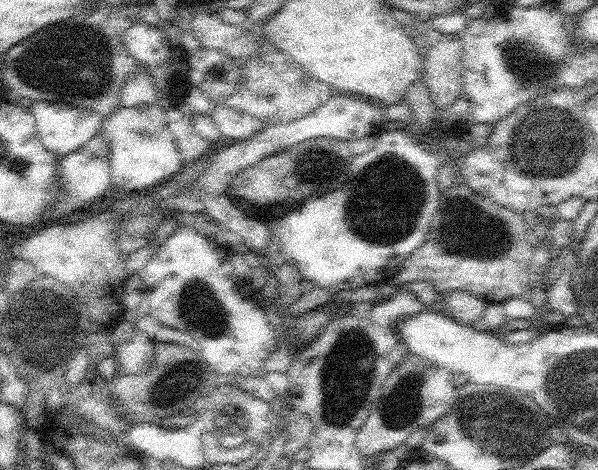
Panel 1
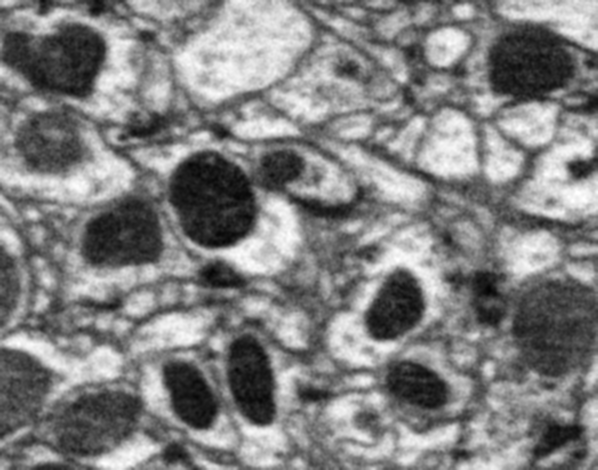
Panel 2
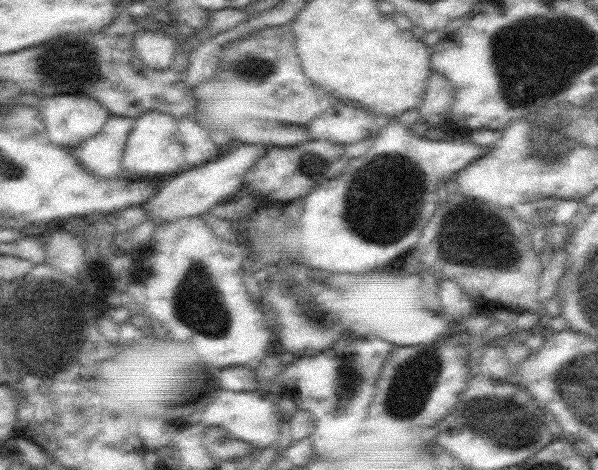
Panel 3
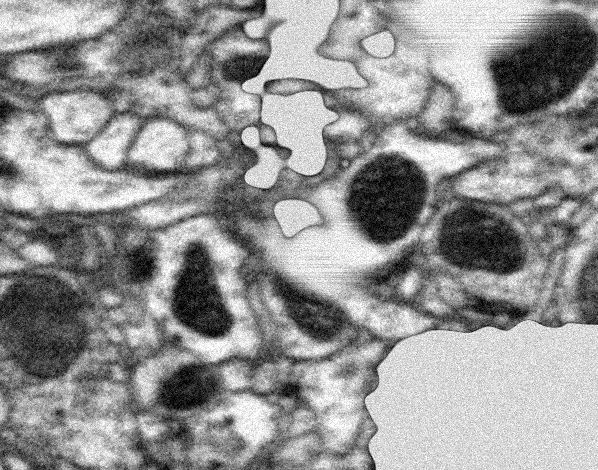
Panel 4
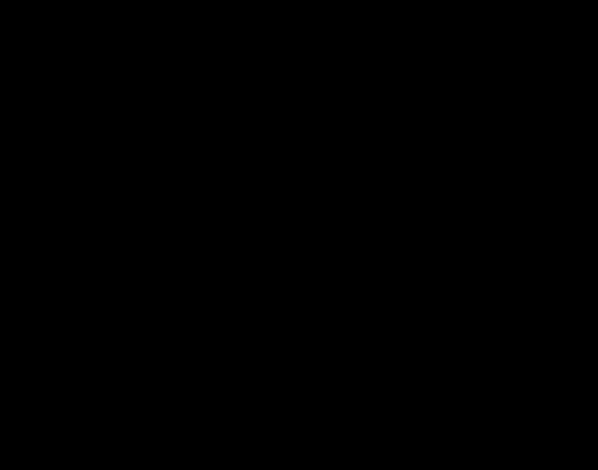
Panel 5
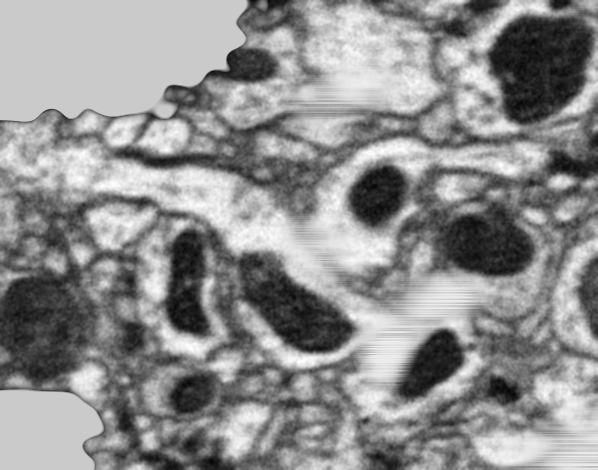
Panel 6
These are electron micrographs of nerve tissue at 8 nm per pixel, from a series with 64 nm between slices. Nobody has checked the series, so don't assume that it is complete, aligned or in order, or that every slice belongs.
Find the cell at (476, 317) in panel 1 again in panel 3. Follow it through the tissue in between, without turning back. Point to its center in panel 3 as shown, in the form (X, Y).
(458, 304)

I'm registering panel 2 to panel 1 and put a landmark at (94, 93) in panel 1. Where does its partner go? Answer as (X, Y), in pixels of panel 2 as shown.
(503, 93)

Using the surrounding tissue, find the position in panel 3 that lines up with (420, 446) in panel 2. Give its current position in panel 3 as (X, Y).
(177, 446)

